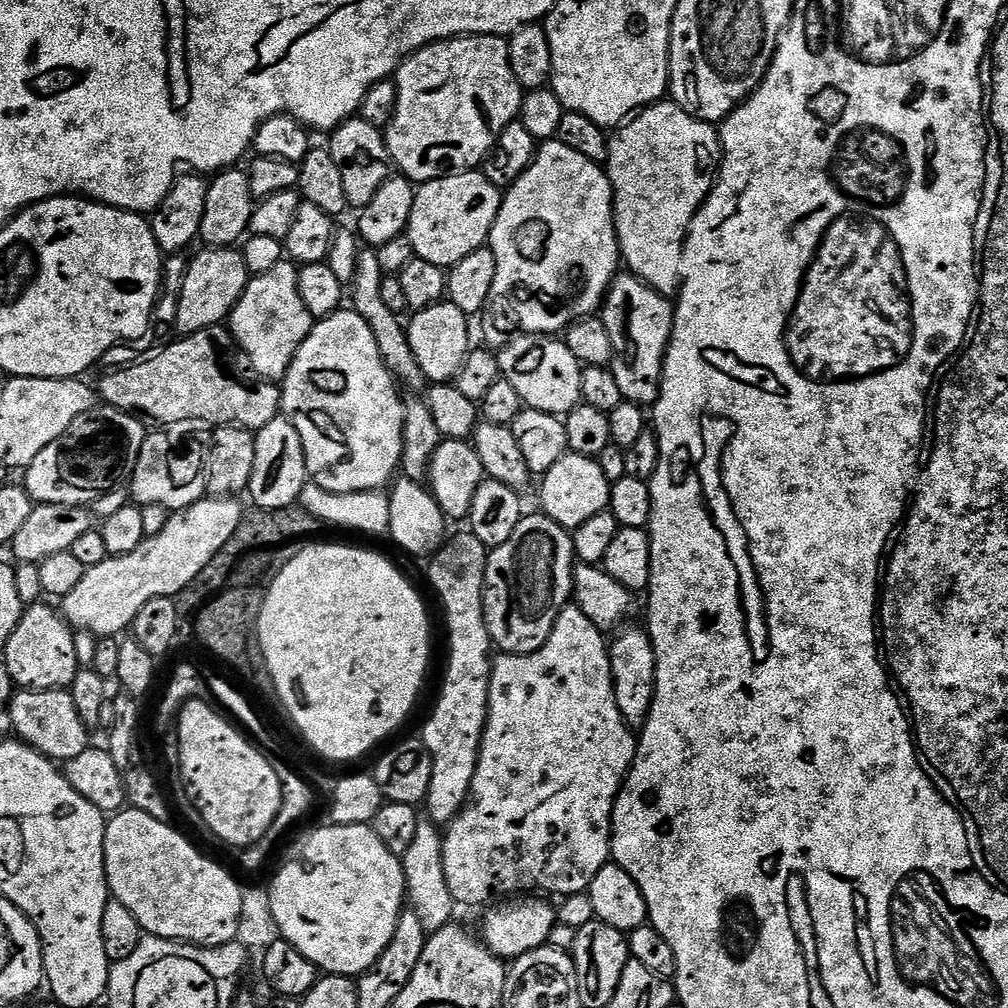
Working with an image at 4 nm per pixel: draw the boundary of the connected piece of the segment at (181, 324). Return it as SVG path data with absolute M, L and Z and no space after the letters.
M205 247L203 251L188 260L184 281L176 296L174 323L181 337L223 325L231 317L234 306L242 298L250 279L246 258L239 247Z

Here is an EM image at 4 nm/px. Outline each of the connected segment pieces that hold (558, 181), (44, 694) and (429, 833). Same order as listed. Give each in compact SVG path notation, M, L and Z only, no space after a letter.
M559 138L541 143L532 165L503 193L488 244L496 263L494 286L490 286L490 298L482 313L482 319L488 323L484 336L489 345L503 345L506 338L517 334L556 336L579 320L595 317L622 268L607 171L578 154L578 150L570 150Z
M62 688L37 692L20 690L13 695L6 710L10 714L13 733L23 743L29 744L53 762L67 762L78 758L78 754L90 747L90 730L82 722L78 706L74 706L71 691Z
M422 818L418 822L418 834L414 834L410 850L402 858L404 865L404 886L406 900L411 911L418 914L424 931L431 934L453 923L452 916L458 911L458 905L446 886L446 866L444 865L444 837L441 829L433 820Z

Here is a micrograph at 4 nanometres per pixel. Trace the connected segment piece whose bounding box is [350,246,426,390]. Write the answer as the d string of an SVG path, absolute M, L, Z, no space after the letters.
M367 246L361 247L358 254L358 266L354 272L354 278L350 285L350 304L351 307L370 326L374 334L374 342L378 342L378 350L382 354L382 362L388 367L389 372L397 381L404 380L403 387L408 390L420 390L425 387L426 381L422 374L422 366L418 366L418 358L414 358L414 350L410 350L408 341L408 330L405 321L394 311L389 310L386 301L382 298L382 282L385 273L382 266L378 263L376 249Z

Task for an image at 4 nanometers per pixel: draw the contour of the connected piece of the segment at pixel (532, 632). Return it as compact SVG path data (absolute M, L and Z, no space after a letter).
M543 514L525 515L514 534L494 549L484 575L484 621L489 640L501 653L525 656L548 641L557 614L573 597L575 565L569 531Z

